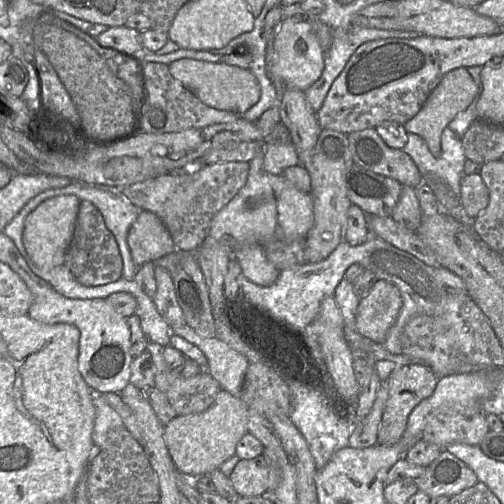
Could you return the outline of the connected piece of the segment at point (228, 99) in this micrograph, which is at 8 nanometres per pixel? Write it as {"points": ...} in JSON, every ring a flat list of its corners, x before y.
{"points":[[182,58,168,65,171,75,189,89,204,104,218,110,243,115,254,106,260,97,260,85,249,69,225,63,212,63,191,58]]}

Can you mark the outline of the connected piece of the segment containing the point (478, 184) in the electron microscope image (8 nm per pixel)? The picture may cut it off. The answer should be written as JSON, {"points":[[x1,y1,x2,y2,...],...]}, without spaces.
{"points":[[480,174,465,175,460,184,460,204,465,214,474,219,489,202,489,191]]}

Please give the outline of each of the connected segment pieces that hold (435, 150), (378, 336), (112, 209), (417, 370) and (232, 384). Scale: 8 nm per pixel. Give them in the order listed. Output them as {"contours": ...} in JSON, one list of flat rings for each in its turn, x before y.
{"contours":[[[466,67,455,68,447,72,432,90,419,112,404,124,407,133,421,136,434,157,441,156,441,135,449,123,468,108,477,95,478,87]],[[375,280,368,293,359,301,355,319,356,331,373,342,383,343,401,307,402,298,397,286,386,280]],[[72,182,67,188,55,190,55,196,74,195,80,201,91,202,101,213,108,230,113,234,123,262,122,278,132,280,138,267,132,260,127,234,142,210,121,195,121,188,93,186]],[[410,364,398,366,386,381,388,399,378,430,377,443,393,445,399,441,406,430,410,413,424,399,430,397,436,389,438,378,433,371,424,364]],[[188,324,172,326,172,334,179,335,197,345,208,360,207,370,220,384,221,389,240,395,249,366,248,358,217,337,200,336]]]}

